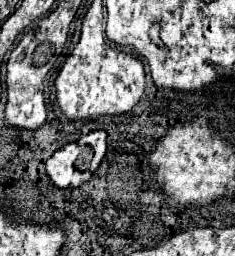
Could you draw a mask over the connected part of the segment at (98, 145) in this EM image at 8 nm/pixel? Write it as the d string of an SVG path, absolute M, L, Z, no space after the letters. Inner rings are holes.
M91 131L75 143L67 143L47 159L47 175L59 189L77 189L93 177L107 151L107 133Z

